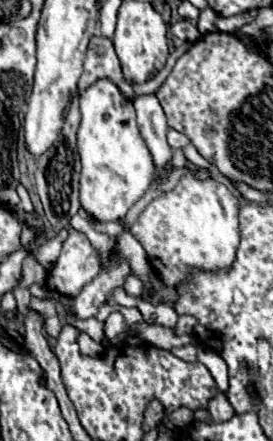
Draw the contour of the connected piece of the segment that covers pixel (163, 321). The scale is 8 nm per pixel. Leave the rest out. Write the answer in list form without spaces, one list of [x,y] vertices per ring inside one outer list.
[[[154,303],[154,309],[156,309],[156,323],[158,325],[170,327],[170,329],[176,325],[178,315],[176,315],[176,311],[170,305],[166,305],[166,303]]]

